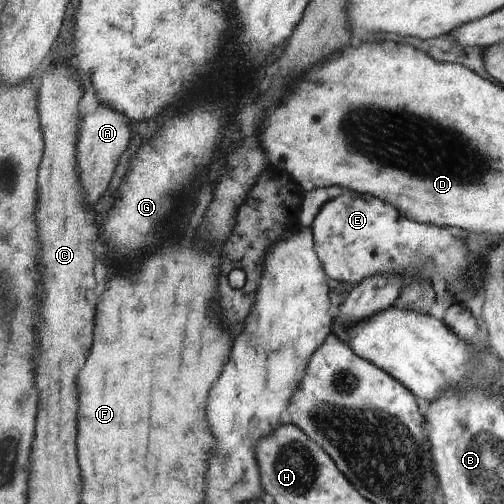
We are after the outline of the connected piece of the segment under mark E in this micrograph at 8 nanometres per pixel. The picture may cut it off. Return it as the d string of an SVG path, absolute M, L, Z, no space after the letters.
M344 189L337 198L322 206L311 229L315 232L316 255L322 262L322 268L333 281L350 283L352 286L363 283L365 279L376 274L400 274L404 287L412 280L433 281L440 277L448 284L456 284L460 274L470 265L470 254L466 245L460 238L452 236L446 227L416 223L404 217L392 204L349 189Z

